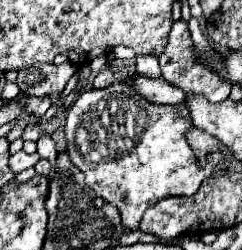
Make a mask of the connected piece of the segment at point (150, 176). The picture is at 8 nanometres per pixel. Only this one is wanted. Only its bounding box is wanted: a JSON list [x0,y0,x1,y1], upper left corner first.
[67,83,221,231]

